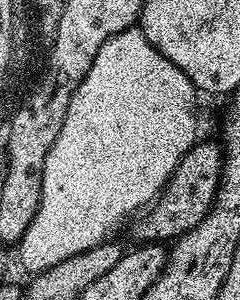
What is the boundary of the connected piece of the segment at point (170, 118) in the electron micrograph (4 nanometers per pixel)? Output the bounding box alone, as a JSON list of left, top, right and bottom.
[16,28,199,274]

